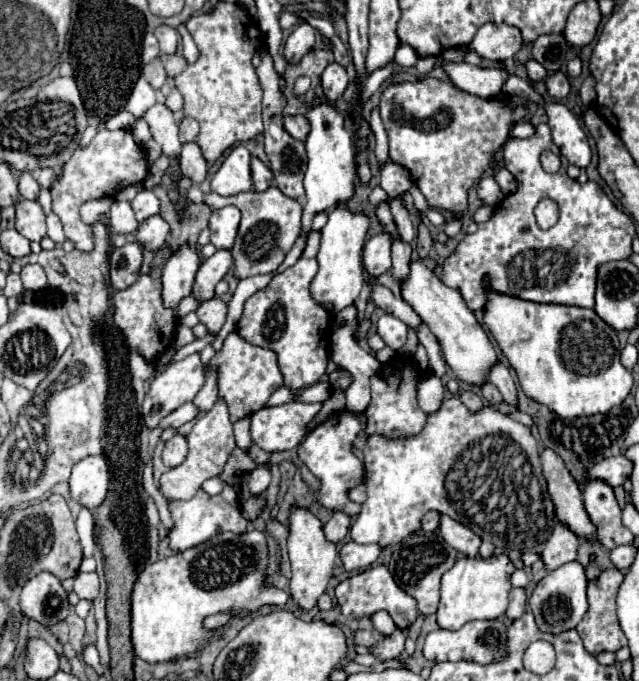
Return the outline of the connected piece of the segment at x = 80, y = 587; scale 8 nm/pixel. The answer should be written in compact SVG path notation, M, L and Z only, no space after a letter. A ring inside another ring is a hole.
M78 572L76 574L74 592L80 598L94 600L98 596L98 588L100 588L100 582L98 582L98 574L96 572Z

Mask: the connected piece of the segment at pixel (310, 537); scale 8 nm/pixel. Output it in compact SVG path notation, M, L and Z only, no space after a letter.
M294 506L288 518L288 552L290 552L290 564L292 564L290 594L302 608L310 610L316 604L316 600L324 594L328 580L332 578L338 546L324 536L324 526L316 514L312 514L308 508Z

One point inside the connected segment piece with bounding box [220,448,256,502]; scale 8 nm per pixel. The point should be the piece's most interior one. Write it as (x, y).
(239, 467)

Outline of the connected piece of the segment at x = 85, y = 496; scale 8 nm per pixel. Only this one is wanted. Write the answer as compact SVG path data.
M88 456L72 468L70 496L92 510L102 504L108 484L110 476L104 456Z

